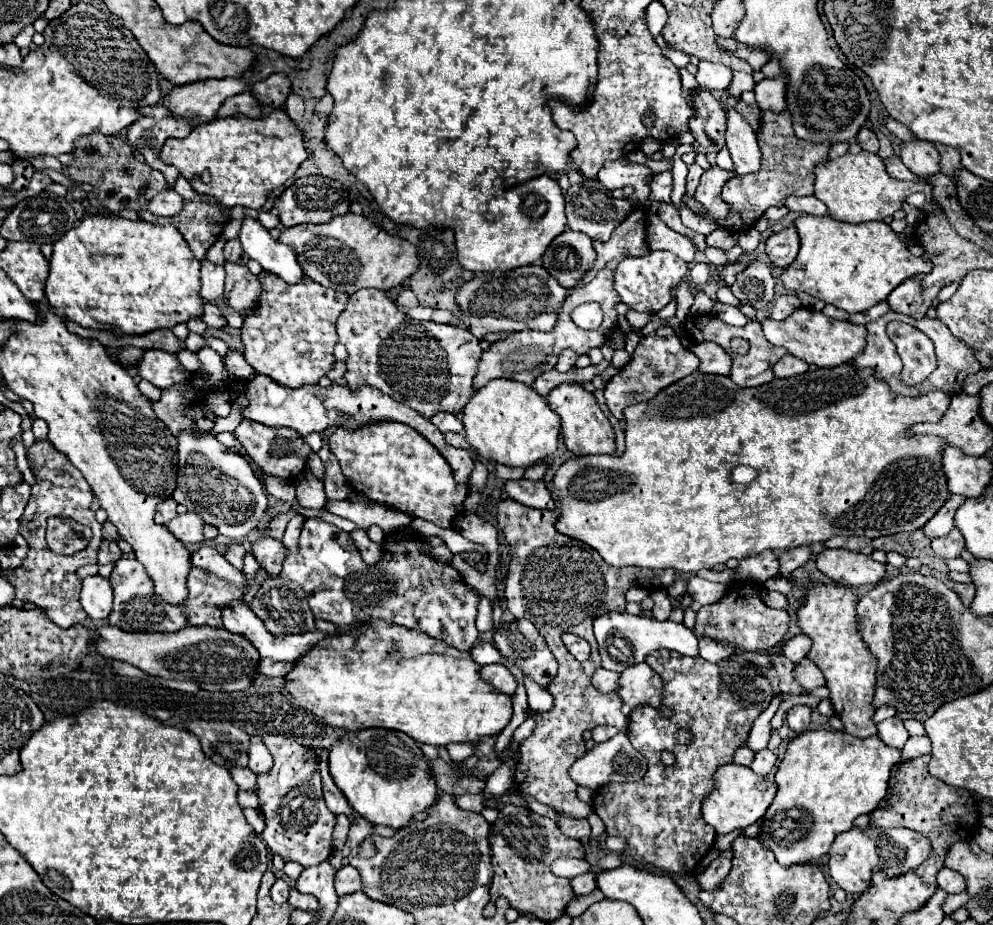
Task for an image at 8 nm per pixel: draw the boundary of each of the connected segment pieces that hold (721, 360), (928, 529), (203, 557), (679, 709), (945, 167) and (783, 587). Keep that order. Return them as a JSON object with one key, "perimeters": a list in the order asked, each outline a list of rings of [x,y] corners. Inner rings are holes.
{"perimeters":[[[[696,343],[692,347],[694,355],[700,359],[700,371],[712,375],[730,375],[730,355],[718,343]]],[[[952,495],[952,497],[948,499],[948,503],[944,503],[944,507],[922,527],[924,535],[926,535],[928,539],[936,539],[936,537],[948,535],[950,529],[954,527],[954,513],[956,513],[956,509],[962,505],[962,501],[964,501],[964,497]]],[[[204,545],[196,551],[192,551],[190,561],[192,561],[192,565],[196,565],[202,571],[214,571],[214,575],[220,575],[232,583],[240,583],[240,587],[244,587],[244,591],[246,591],[244,575],[238,569],[234,569],[216,549]]],[[[658,649],[646,657],[646,663],[662,677],[662,701],[664,705],[674,709],[674,717],[662,719],[658,711],[650,705],[636,707],[628,715],[628,739],[636,751],[640,751],[648,759],[648,773],[638,783],[608,783],[594,793],[592,807],[594,813],[606,823],[608,835],[618,835],[628,839],[628,849],[624,851],[626,861],[648,863],[664,873],[684,873],[692,875],[704,855],[712,849],[716,831],[702,819],[702,801],[704,795],[712,789],[712,775],[716,767],[728,765],[734,759],[738,747],[742,747],[748,739],[748,731],[752,721],[770,705],[774,693],[770,681],[764,675],[758,675],[756,665],[744,661],[720,661],[708,663],[702,657],[684,657],[676,651]],[[690,729],[694,733],[692,743],[680,745],[676,743],[676,731]],[[670,749],[676,755],[676,763],[666,767],[660,763],[660,753]]],[[[936,145],[936,149],[938,151],[944,151],[940,157],[940,171],[944,173],[944,175],[948,175],[948,177],[952,177],[954,175],[954,171],[960,167],[960,153],[956,151],[956,149],[952,149],[952,147],[948,147],[948,145]]],[[[774,577],[774,579],[768,579],[764,585],[766,585],[766,589],[770,589],[770,591],[780,591],[780,593],[788,593],[788,591],[792,589],[792,585],[788,583],[786,577]]]]}

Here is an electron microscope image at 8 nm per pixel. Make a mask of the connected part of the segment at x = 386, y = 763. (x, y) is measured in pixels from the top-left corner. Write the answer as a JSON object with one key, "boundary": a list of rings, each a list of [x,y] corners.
{"boundary":[[[364,729],[356,733],[344,733],[344,737],[340,737],[330,749],[330,775],[338,789],[344,793],[354,813],[374,825],[388,825],[394,829],[404,827],[416,813],[426,811],[438,795],[438,787],[436,783],[432,783],[432,775],[428,775],[426,757],[420,751],[418,743],[408,735],[388,729]]]}

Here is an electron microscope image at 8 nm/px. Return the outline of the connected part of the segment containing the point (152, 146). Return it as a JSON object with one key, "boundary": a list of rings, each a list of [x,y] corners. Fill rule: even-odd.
{"boundary":[[[140,117],[134,125],[128,127],[126,141],[144,155],[146,163],[152,169],[158,169],[162,175],[166,175],[168,187],[174,187],[180,173],[176,171],[176,167],[168,167],[160,161],[160,151],[168,137],[186,137],[190,131],[192,131],[192,127],[188,127],[188,123],[184,123],[184,119],[164,117],[164,119],[156,121],[154,117]]]}

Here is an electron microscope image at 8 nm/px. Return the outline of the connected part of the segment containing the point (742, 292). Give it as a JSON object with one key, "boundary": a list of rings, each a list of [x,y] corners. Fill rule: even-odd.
{"boundary":[[[750,261],[750,265],[736,277],[730,291],[740,299],[740,303],[748,303],[756,309],[764,309],[774,301],[774,277],[766,263]]]}

